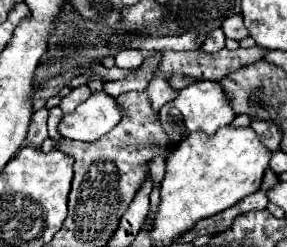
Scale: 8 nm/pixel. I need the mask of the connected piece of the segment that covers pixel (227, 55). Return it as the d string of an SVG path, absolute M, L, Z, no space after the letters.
M222 48L216 54L206 54L202 50L192 50L192 52L174 52L168 50L164 52L162 64L158 70L168 78L172 72L182 72L190 74L196 80L222 80L224 76L244 68L246 64L254 64L264 58L264 52L268 48L238 48L238 50L228 50Z

